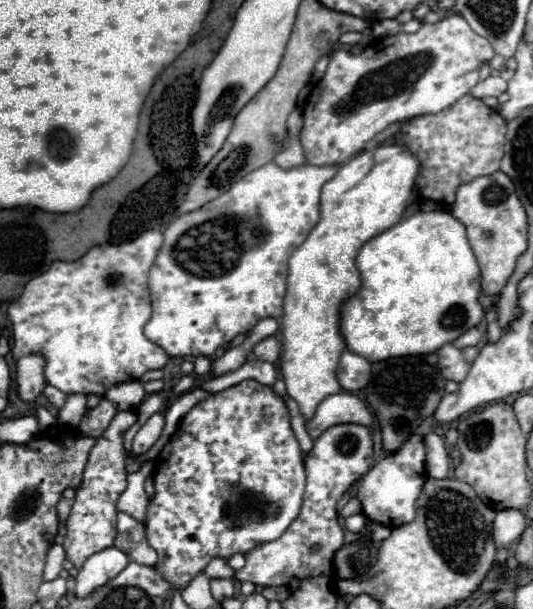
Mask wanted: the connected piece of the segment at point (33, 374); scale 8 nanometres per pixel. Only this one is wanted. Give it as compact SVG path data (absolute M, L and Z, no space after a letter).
M40 354L22 356L16 362L16 384L18 384L18 396L22 400L32 402L42 394L46 386L44 368L46 368L46 360Z

